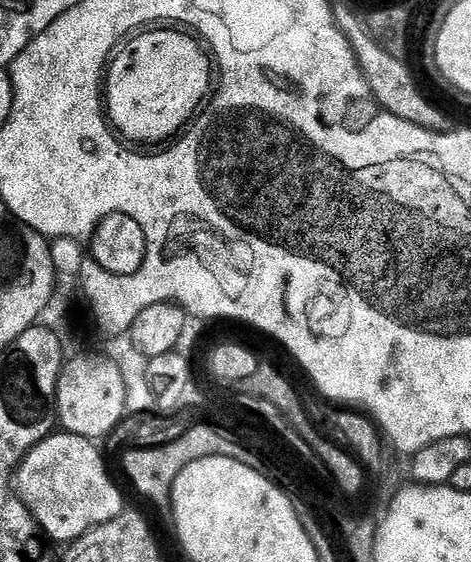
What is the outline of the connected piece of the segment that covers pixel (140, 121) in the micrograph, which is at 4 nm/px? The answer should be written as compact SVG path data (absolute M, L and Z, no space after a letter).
M168 16L138 22L138 25L126 27L122 34L117 35L111 42L101 73L102 115L111 141L130 150L148 150L158 142L158 138L170 134L176 126L180 140L184 130L194 124L188 122L188 116L202 116L206 110L206 90L218 84L224 76L222 60L214 48L214 42L210 42L198 26Z

